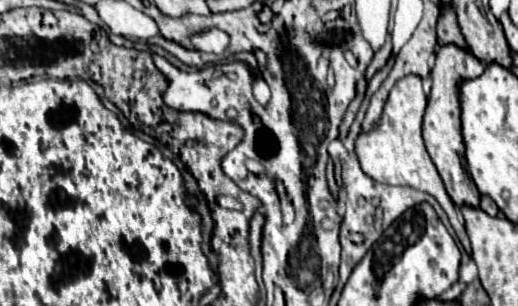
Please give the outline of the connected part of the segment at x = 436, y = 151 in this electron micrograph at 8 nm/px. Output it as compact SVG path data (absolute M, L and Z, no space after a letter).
M444 45L440 47L436 55L436 65L430 73L432 75L432 95L428 99L428 107L424 115L424 141L444 181L444 187L456 207L462 207L462 205L474 205L474 209L480 207L480 193L466 169L466 159L464 159L466 145L462 137L462 119L460 119L462 107L458 101L458 85L462 85L462 81L468 81L470 77L480 77L484 69L486 65L478 61L472 53L466 53L458 49L456 45Z

